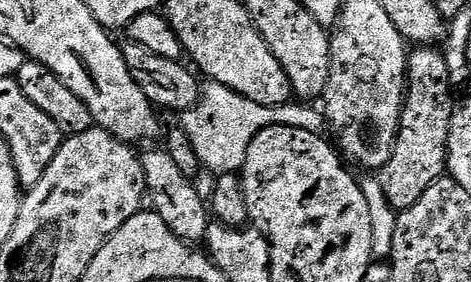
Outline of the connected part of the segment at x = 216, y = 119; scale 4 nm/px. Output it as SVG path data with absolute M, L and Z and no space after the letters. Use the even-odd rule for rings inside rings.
M208 80L203 83L200 101L191 110L183 111L182 131L189 138L194 152L200 158L201 167L205 171L211 171L216 176L236 174L244 166L246 152L254 136L258 136L258 132L266 128L281 126L282 128L302 128L313 132L323 131L326 118L321 111L319 114L318 111L311 110L308 107L311 105L308 104L292 105L263 106L222 84Z

